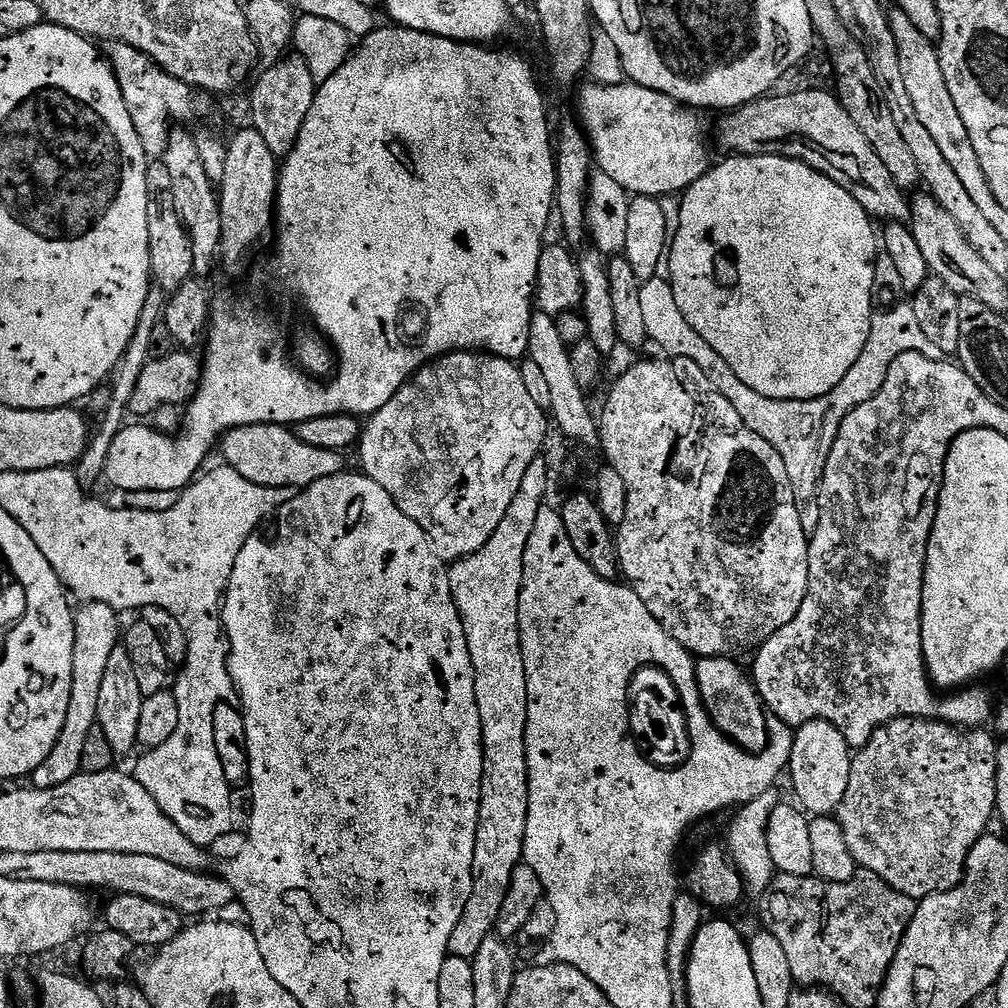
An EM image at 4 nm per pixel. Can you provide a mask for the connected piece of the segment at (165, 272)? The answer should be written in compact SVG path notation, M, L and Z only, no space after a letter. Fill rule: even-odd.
M163 162L149 163L146 170L146 227L150 230L150 266L155 287L171 294L182 286L182 282L193 279L194 253L191 250L191 238L184 228L183 220L175 210L173 185L169 171Z

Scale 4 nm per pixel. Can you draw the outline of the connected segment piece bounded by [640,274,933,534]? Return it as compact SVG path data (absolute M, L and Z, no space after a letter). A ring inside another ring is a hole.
M658 274L652 280L641 283L642 290L642 314L646 321L648 340L656 343L661 348L661 353L669 357L681 356L687 360L698 362L702 374L710 378L712 385L730 402L736 419L745 424L754 434L766 438L778 454L782 454L782 462L786 462L786 474L790 474L790 486L796 495L796 503L799 504L798 518L802 518L802 530L806 533L814 533L818 530L818 518L820 517L820 506L816 499L820 491L820 479L826 466L826 458L830 458L830 450L838 438L838 430L842 422L862 402L870 402L878 390L882 390L882 382L886 382L886 374L894 362L907 352L923 352L925 354L933 351L930 338L926 338L922 326L918 326L918 317L914 315L911 303L896 304L885 312L877 311L872 318L870 326L870 338L866 338L866 346L862 346L862 354L858 354L858 362L850 366L846 378L830 390L822 398L813 400L775 400L758 394L758 390L750 390L730 366L726 366L724 359L717 354L686 322L686 314L678 310L678 302L674 299L674 290L671 283L663 275Z

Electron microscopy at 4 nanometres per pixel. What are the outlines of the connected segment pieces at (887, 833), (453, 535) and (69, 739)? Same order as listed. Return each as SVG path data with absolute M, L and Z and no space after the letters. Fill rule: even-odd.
M899 716L897 720L892 720L888 724L884 724L879 730L870 738L870 742L866 742L866 746L859 749L852 757L852 769L850 770L850 782L847 783L845 797L842 798L840 807L836 809L835 819L840 821L842 826L842 834L846 834L846 846L850 846L850 854L856 859L857 865L865 872L873 872L878 874L878 878L882 878L890 886L894 886L894 890L898 890L902 894L912 897L913 900L919 902L926 896L932 896L935 892L945 892L946 890L954 890L960 887L962 878L964 877L964 867L966 866L966 858L970 854L970 850L974 846L974 842L978 842L978 838L985 835L989 831L988 823L994 820L994 813L996 810L996 749L998 747L998 740L995 740L990 733L984 732L983 727L965 730L955 724L945 724L942 720L933 718L925 718L922 716Z
M479 350L447 352L424 365L386 406L367 417L358 443L359 467L363 475L378 482L394 498L406 518L422 526L441 561L455 562L490 542L490 534L506 518L506 510L510 510L526 470L541 455L548 424L550 428L546 410L534 402L513 361Z
M85 601L73 613L74 651L71 666L70 706L66 706L66 722L62 722L62 734L58 734L58 742L54 742L54 750L32 772L31 787L53 788L62 782L70 782L80 772L82 745L86 742L86 734L97 727L98 693L102 690L102 677L106 674L107 663L110 662L115 648L119 647L122 636L122 624L119 624L119 613L105 603Z

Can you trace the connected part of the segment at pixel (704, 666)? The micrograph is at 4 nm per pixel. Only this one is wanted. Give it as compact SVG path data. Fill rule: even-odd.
M710 656L701 659L696 666L696 681L700 700L708 711L708 717L716 724L716 729L724 733L734 744L739 744L745 752L759 754L769 747L769 713L760 699L755 683L749 673L739 668L737 661L723 656Z

